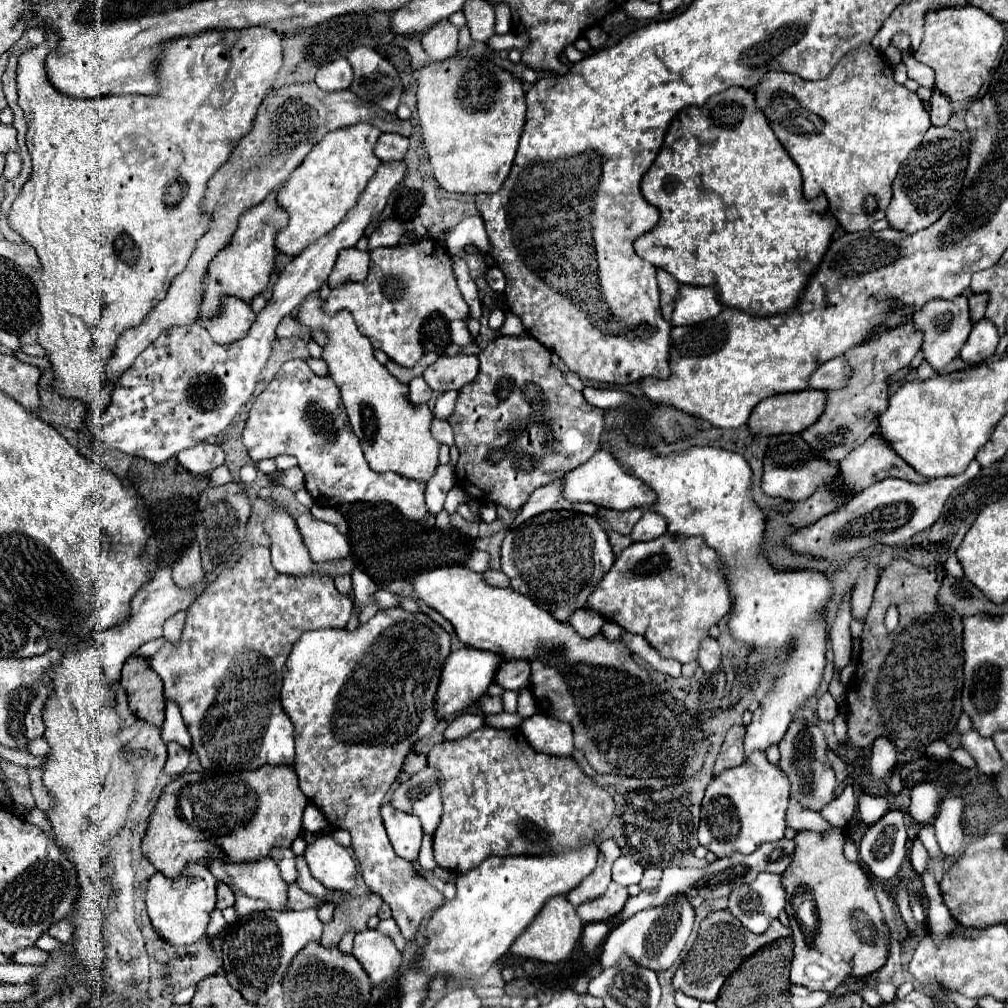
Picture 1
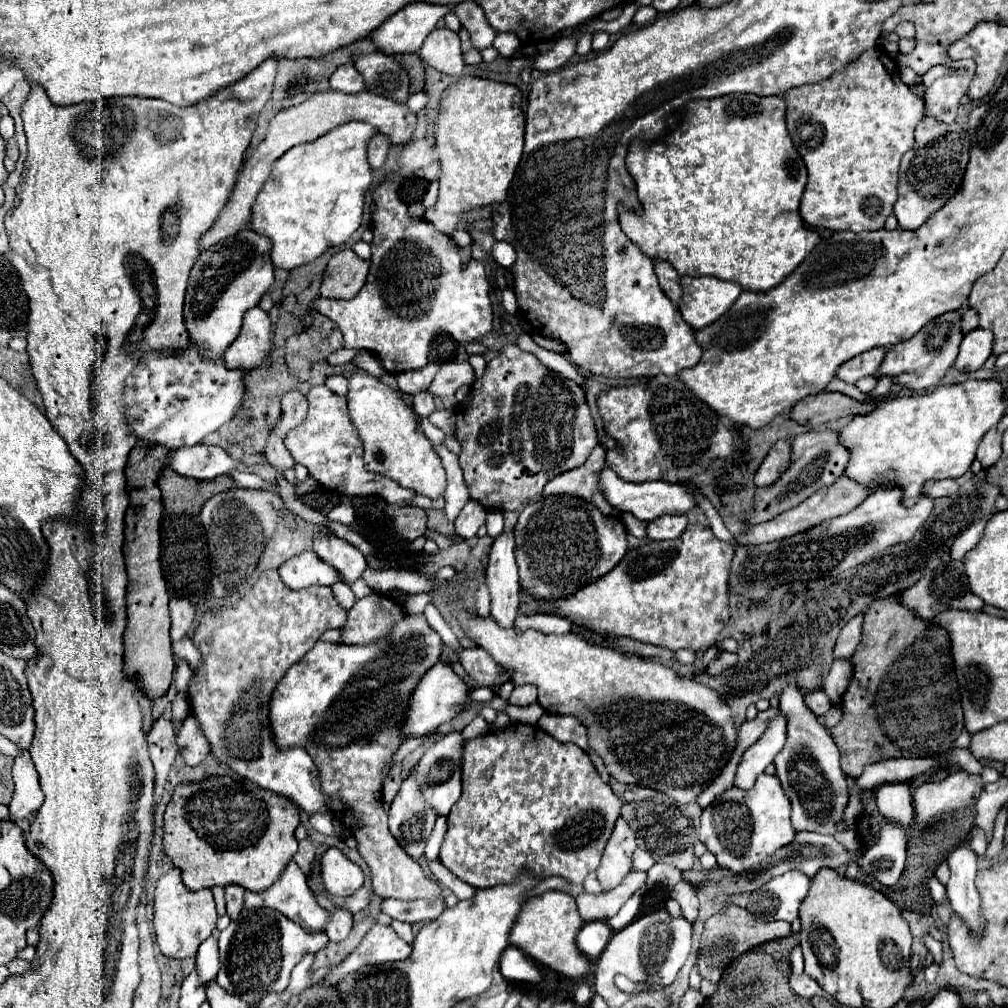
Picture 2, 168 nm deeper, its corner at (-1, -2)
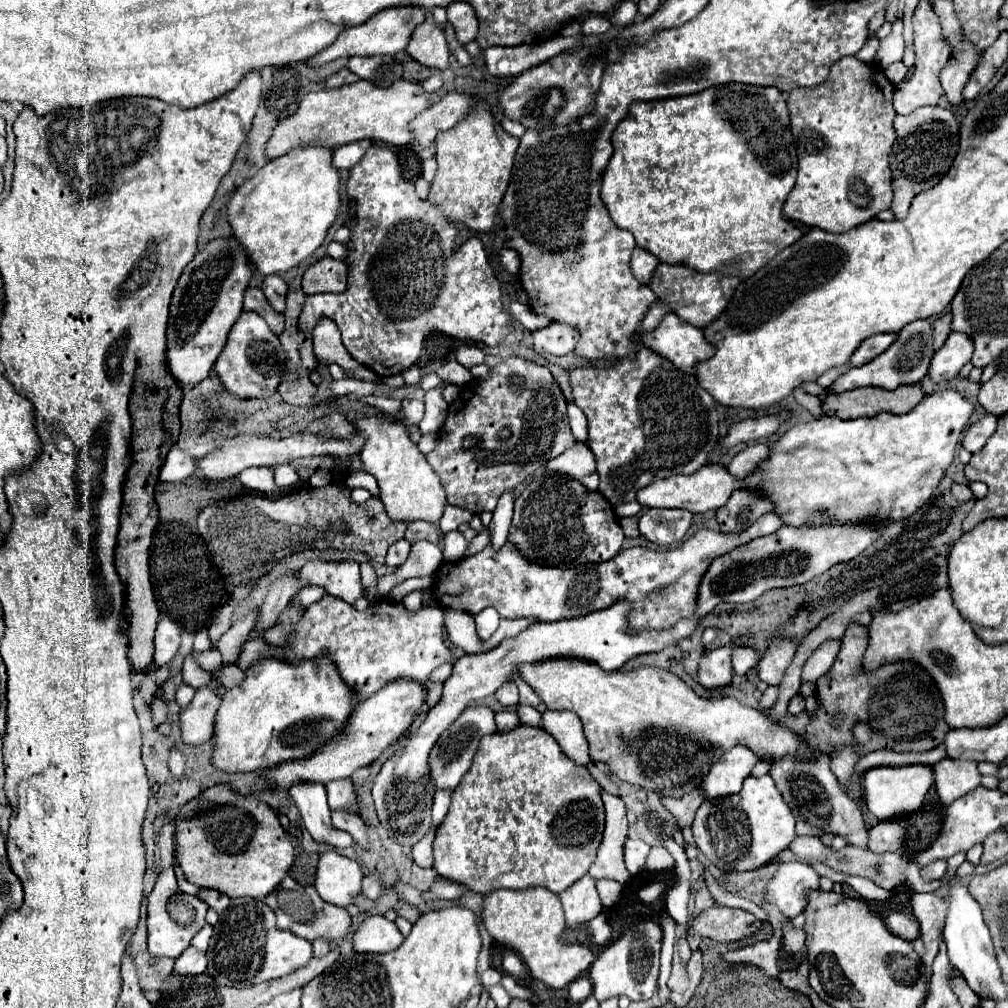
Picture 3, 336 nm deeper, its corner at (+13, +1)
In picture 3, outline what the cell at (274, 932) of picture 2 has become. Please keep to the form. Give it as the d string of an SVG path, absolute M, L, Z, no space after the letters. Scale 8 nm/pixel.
M233 898L231 906L219 914L207 948L207 974L219 986L249 988L271 978L281 978L309 962L311 942L279 930L273 910L255 898Z

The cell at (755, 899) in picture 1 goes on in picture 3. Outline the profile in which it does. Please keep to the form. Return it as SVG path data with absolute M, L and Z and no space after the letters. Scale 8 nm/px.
M783 862L765 886L763 902L773 904L785 918L795 918L805 908L807 890L819 888L819 874L801 862Z

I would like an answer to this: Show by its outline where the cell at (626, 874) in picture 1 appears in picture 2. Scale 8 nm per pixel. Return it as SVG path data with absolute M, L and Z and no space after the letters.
M637 849L633 855L633 869L641 869L641 871L649 871L653 867L655 859L647 849Z

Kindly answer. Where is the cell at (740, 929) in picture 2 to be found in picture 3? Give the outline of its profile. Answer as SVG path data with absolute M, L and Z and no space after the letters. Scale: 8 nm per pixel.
M711 906L693 920L691 928L701 938L713 938L715 942L735 942L759 932L761 926L763 922L745 910Z

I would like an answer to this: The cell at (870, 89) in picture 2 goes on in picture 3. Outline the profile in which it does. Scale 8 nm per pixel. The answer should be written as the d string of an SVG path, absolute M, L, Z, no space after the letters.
M847 56L833 64L829 80L811 88L795 88L789 92L787 108L799 158L797 182L783 206L783 212L789 220L797 220L807 226L819 226L827 232L845 232L867 220L873 220L881 210L891 206L893 190L889 152L897 138L893 128L893 120L897 116L893 108L893 92L895 86L885 78L885 74L857 56Z

